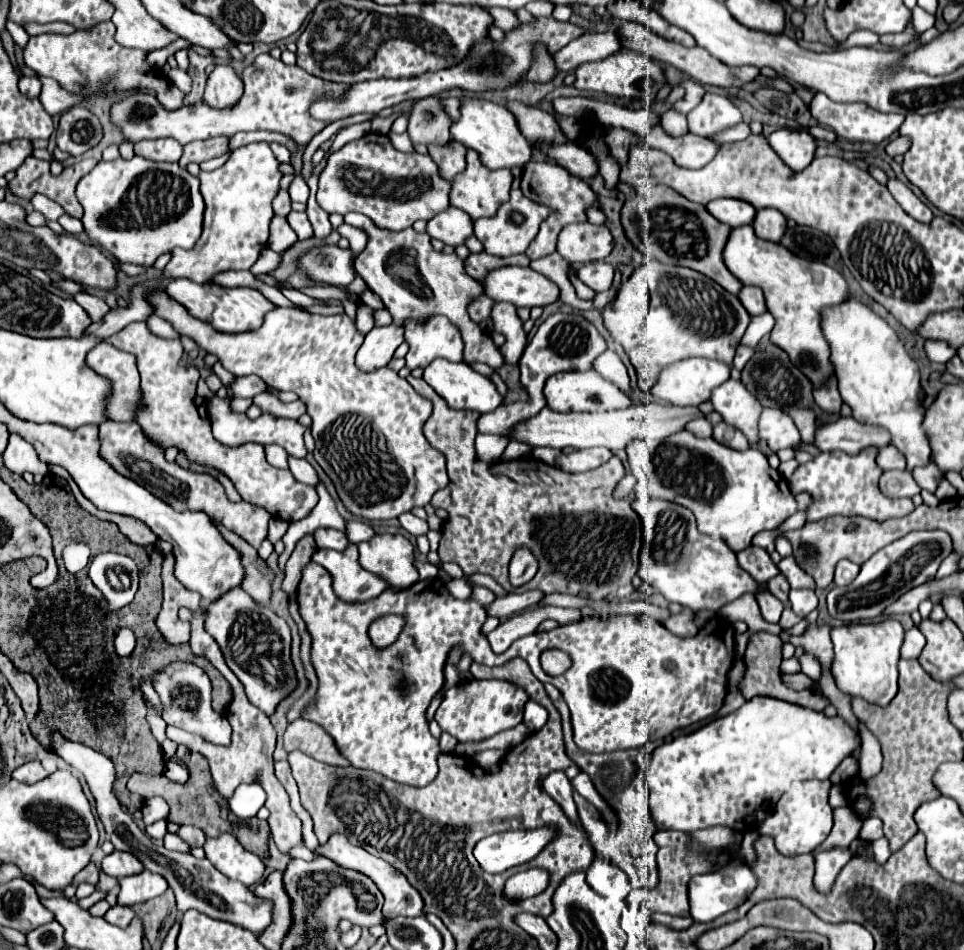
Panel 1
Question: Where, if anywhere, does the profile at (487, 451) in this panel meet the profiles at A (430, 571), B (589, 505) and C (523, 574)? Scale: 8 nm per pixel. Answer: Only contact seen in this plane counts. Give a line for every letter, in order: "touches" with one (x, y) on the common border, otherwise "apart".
A: apart
B: touches (477, 455)
C: apart

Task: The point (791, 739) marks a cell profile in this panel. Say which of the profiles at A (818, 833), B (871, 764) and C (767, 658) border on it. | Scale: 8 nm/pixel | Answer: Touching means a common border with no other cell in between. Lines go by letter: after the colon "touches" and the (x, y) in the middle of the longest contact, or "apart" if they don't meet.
A: touches (803, 780)
B: touches (860, 738)
C: touches (787, 702)

